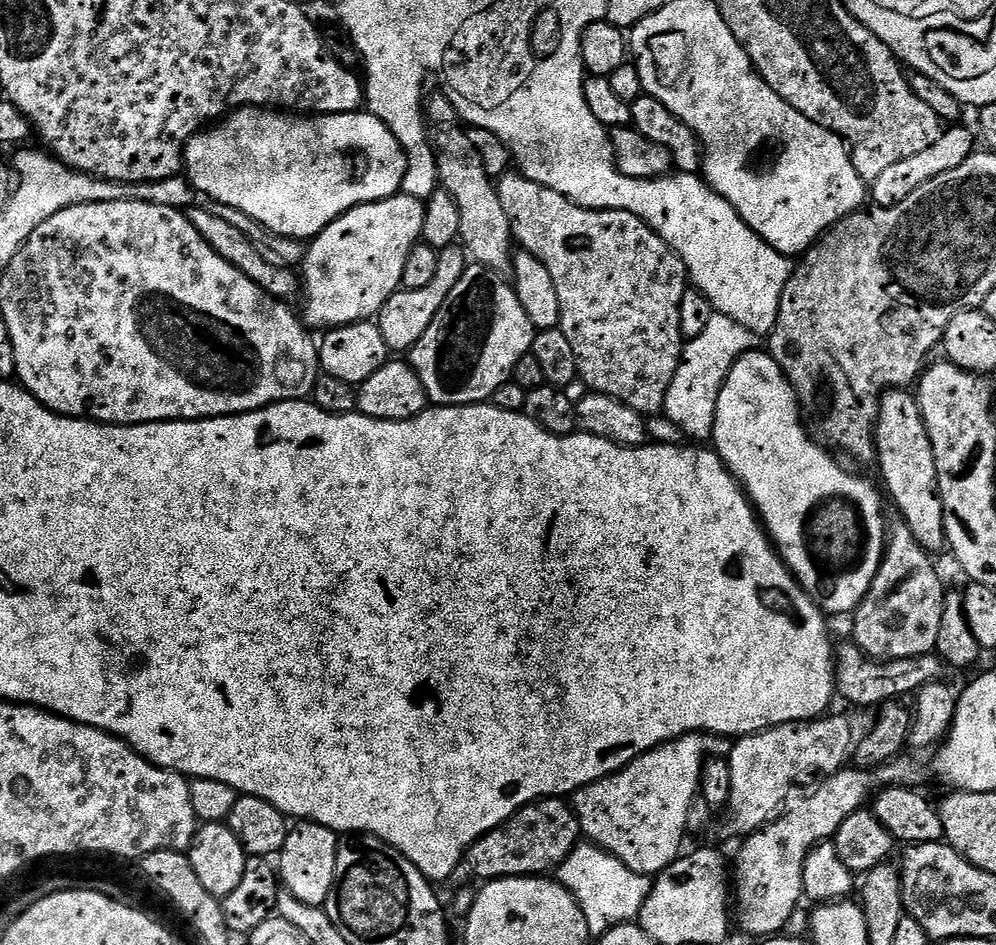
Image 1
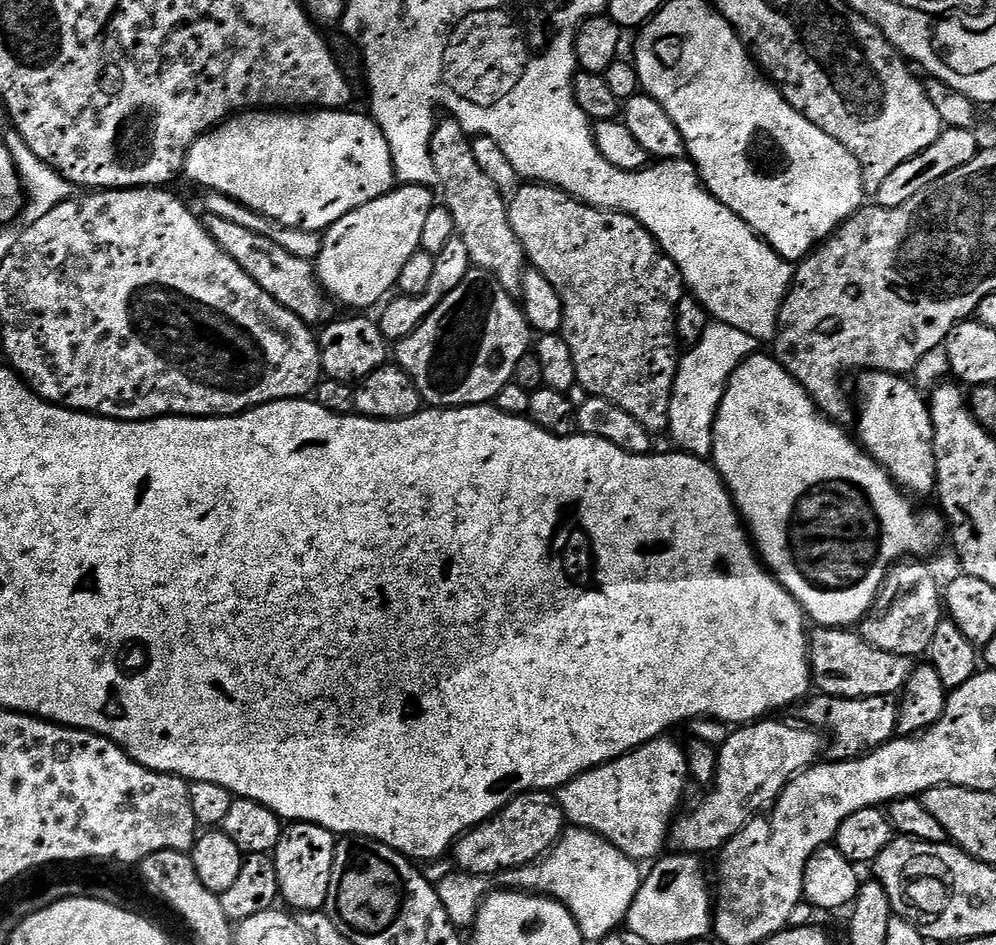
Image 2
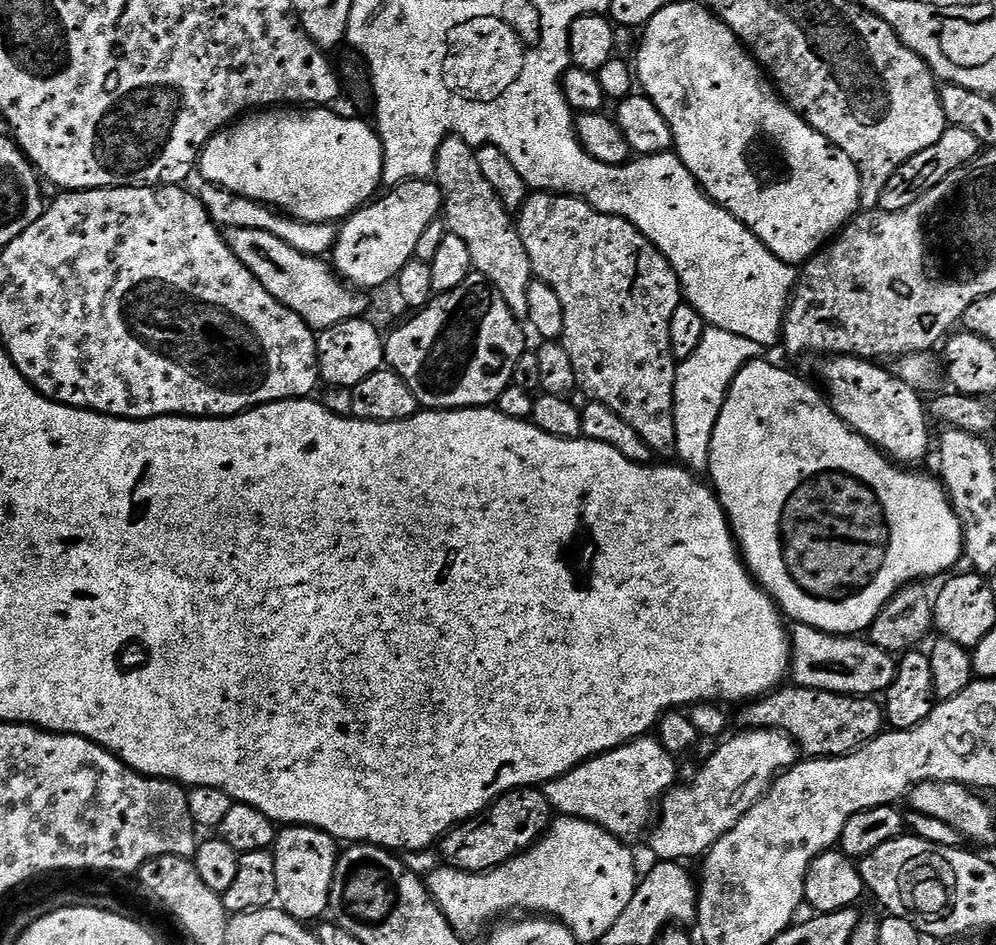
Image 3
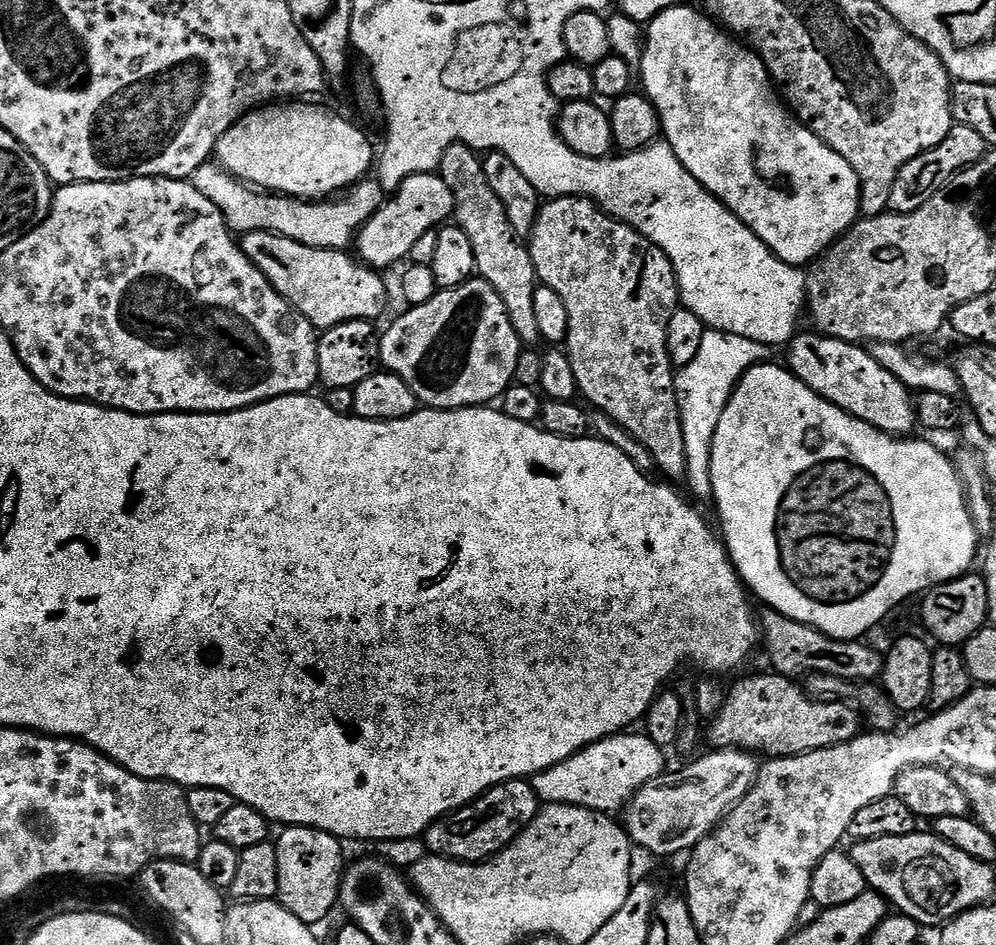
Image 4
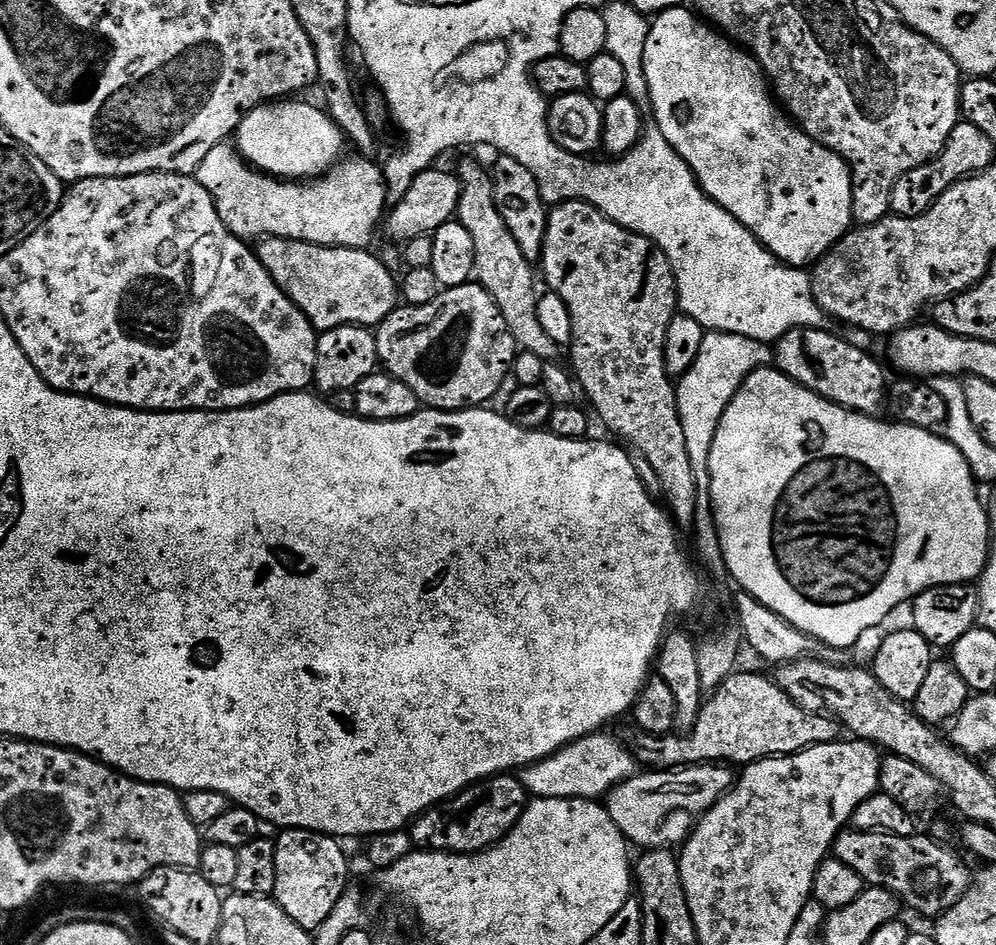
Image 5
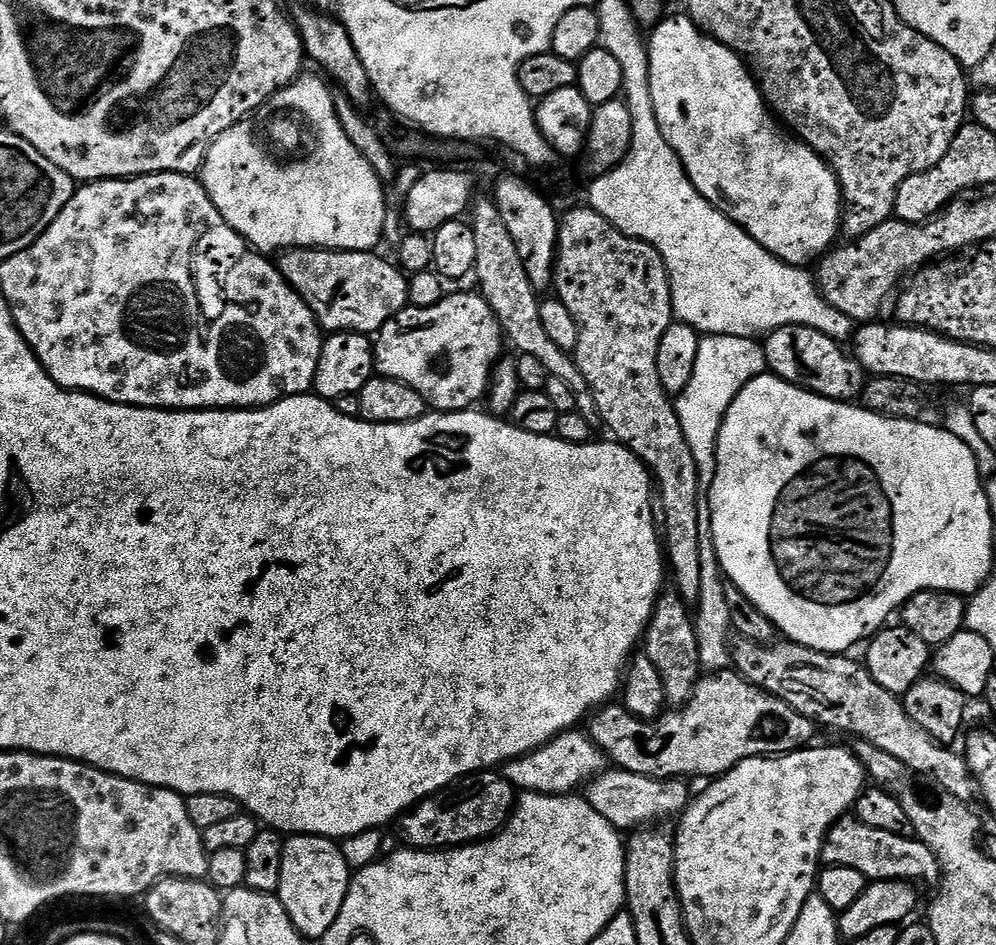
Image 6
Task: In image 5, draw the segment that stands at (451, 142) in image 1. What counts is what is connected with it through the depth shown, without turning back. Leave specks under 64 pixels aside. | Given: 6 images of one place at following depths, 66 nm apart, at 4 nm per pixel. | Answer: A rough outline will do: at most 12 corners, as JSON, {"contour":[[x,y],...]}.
{"contour":[[464,160],[458,221],[475,279],[517,349],[559,361],[538,322],[538,276],[498,214],[489,169]]}

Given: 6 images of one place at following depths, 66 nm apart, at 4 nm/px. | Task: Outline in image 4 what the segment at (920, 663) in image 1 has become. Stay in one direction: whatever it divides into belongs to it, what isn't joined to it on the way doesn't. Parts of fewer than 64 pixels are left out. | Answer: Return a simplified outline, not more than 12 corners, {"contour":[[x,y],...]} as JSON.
{"contour":[[767,609],[762,644],[777,675],[876,682],[884,656]]}

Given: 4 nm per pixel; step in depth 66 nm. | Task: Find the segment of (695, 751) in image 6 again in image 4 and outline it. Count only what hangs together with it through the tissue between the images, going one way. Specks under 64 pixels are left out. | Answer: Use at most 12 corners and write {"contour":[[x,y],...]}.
{"contour":[[748,676],[710,721],[711,747],[801,756],[861,735],[851,703]]}

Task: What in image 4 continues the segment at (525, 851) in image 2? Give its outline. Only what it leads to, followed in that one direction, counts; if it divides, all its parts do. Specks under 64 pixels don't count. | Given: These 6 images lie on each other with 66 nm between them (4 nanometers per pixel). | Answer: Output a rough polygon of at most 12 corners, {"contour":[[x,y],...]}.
{"contour":[[507,780],[425,830],[434,856],[481,864],[517,840],[542,801]]}

